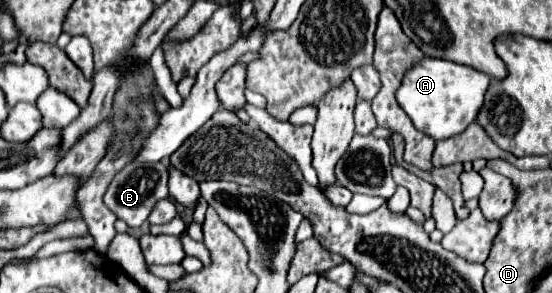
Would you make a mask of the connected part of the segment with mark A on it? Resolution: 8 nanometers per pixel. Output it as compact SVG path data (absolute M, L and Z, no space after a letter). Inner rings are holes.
M425 56L419 64L405 72L395 98L405 114L413 120L417 130L433 136L433 140L443 140L463 132L463 128L475 120L479 104L483 104L483 94L489 86L489 80L491 78L487 74L469 66Z

